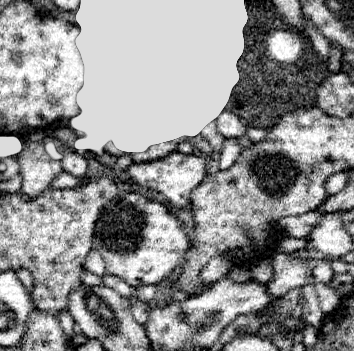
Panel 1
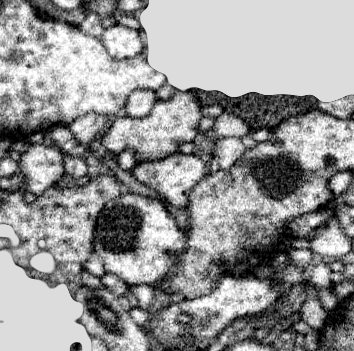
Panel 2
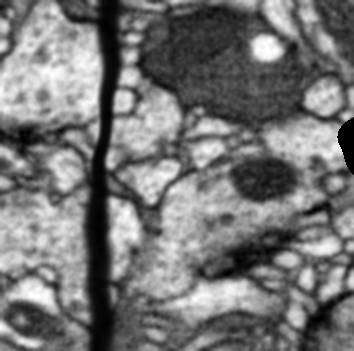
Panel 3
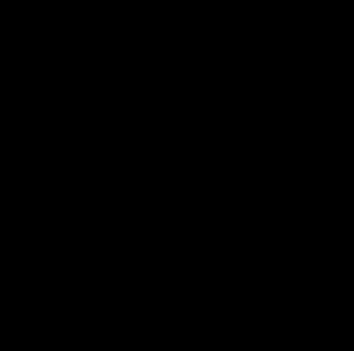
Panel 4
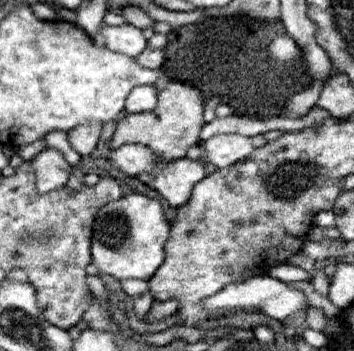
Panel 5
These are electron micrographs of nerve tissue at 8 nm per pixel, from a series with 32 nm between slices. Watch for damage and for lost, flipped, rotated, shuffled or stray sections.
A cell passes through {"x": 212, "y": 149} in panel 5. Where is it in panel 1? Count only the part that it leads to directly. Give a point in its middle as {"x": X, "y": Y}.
{"x": 231, "y": 149}

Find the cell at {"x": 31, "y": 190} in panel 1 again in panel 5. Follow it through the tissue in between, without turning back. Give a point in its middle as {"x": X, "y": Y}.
{"x": 53, "y": 172}

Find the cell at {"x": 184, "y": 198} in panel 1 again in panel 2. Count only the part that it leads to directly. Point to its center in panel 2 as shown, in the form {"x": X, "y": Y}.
{"x": 174, "y": 177}

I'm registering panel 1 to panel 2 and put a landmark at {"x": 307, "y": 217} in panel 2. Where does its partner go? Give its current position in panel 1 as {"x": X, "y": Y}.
{"x": 307, "y": 217}

